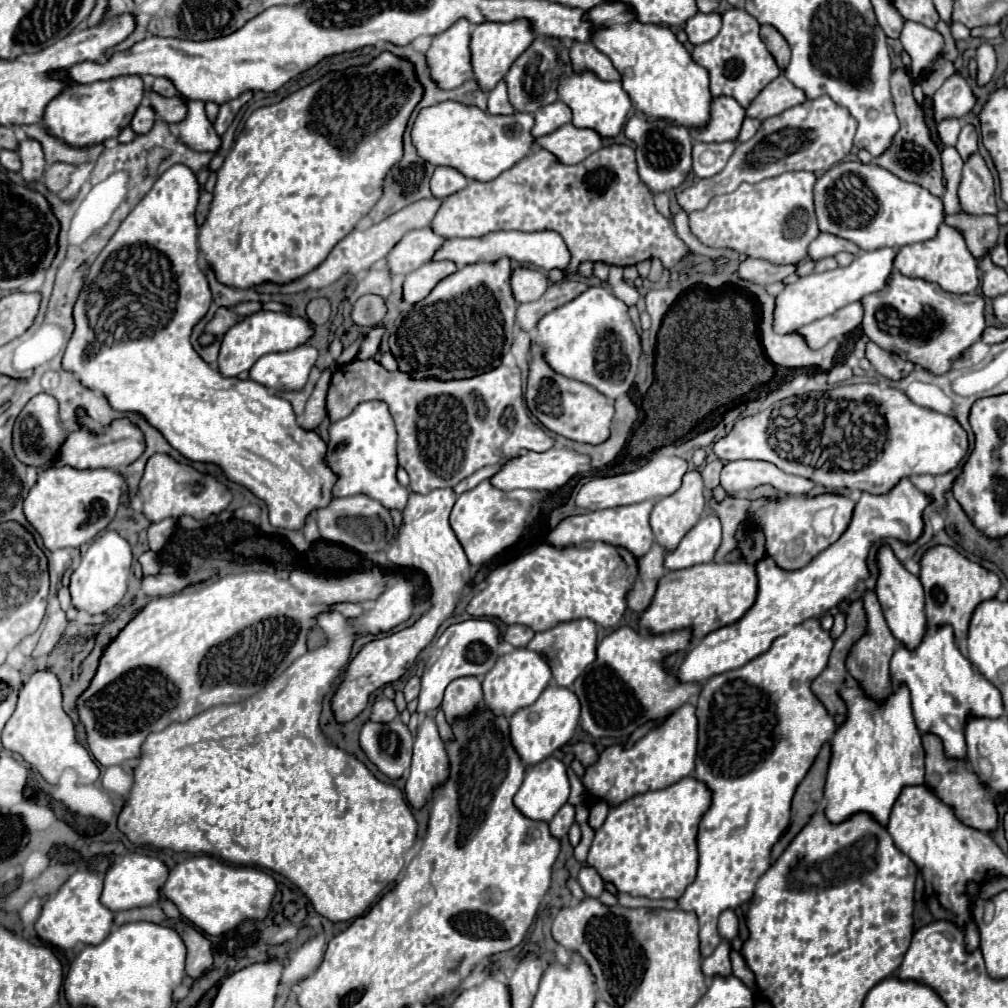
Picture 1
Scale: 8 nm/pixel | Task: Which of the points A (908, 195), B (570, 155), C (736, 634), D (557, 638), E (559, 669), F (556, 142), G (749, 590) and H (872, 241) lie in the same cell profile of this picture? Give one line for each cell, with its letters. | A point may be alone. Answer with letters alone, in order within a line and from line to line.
A H
B F
C
D E
G

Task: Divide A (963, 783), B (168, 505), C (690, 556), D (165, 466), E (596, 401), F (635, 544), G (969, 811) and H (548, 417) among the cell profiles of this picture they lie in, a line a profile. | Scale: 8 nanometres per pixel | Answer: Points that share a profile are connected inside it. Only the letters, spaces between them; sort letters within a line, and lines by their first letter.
A G
B D
C
E H
F

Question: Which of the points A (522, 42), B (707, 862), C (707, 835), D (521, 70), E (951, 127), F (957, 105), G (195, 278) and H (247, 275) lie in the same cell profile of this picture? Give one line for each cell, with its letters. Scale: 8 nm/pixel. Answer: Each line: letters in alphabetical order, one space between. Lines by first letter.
A
B C
D
E
F
G
H

